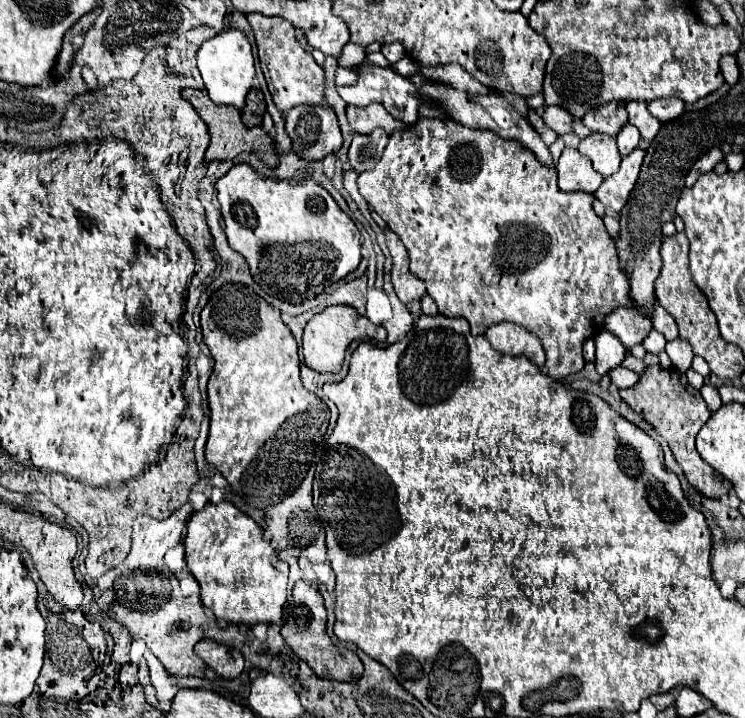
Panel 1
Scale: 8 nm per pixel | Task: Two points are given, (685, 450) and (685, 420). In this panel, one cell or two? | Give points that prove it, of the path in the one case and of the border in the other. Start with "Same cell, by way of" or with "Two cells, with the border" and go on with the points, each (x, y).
Same cell, by way of (682, 439), (687, 428)

